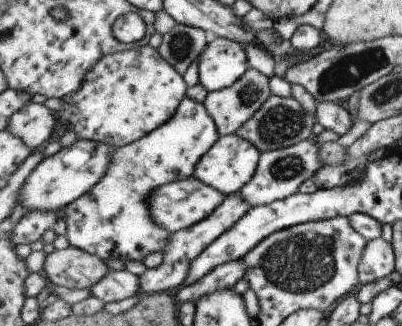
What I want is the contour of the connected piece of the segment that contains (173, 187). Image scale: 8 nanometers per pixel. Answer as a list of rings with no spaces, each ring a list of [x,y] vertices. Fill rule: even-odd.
[[[191,177],[164,184],[158,190],[154,190],[148,198],[148,206],[150,206],[152,218],[158,226],[162,226],[170,233],[176,233],[183,229],[190,229],[194,224],[209,218],[210,214],[213,214],[214,210],[225,202],[226,198],[222,192],[214,190],[212,186],[204,184],[202,180]]]

